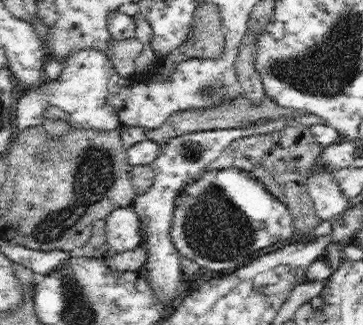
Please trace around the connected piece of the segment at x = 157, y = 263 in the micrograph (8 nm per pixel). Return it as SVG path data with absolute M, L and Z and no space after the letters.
M297 112L287 121L284 119L272 119L251 123L247 127L235 127L231 129L212 129L170 137L160 143L158 156L149 164L154 171L153 185L141 195L135 196L133 207L138 214L142 227L142 245L146 249L147 259L143 265L147 269L146 279L155 289L156 293L163 298L163 303L169 307L171 299L177 293L177 287L182 282L180 253L173 240L171 240L171 219L176 207L175 197L187 183L201 177L211 167L211 163L221 155L221 152L235 139L252 136L255 133L268 134L273 130L285 126L312 126L315 124L327 124L326 121L313 113Z

